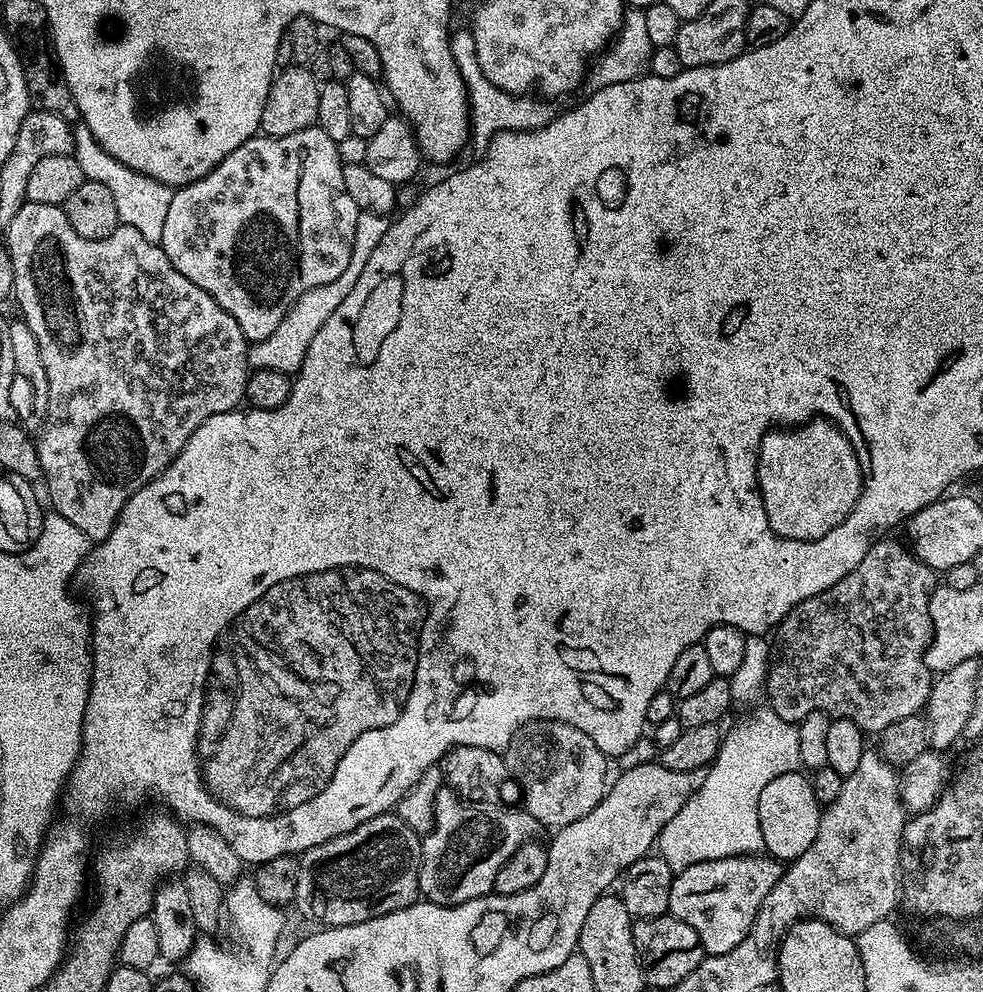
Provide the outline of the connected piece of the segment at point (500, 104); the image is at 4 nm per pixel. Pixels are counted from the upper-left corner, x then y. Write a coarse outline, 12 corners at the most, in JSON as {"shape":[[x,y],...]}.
{"shape":[[471,31],[451,37],[468,87],[470,140],[480,150],[500,132],[531,132],[551,103],[505,95],[482,74]]}

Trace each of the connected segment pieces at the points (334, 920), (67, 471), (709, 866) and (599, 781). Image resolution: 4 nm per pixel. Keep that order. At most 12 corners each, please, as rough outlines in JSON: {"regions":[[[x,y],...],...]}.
{"regions":[[[392,812],[299,857],[329,928],[417,903],[422,837]],[[28,200],[51,507],[89,541],[241,407],[250,341],[159,244]],[[768,854],[691,864],[668,912],[707,955],[746,938],[781,875]],[[531,720],[503,749],[549,830],[604,797],[609,757],[582,730]]]}

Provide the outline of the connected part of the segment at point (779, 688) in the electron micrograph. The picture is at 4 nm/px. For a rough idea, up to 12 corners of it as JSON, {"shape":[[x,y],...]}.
{"shape":[[875,541],[776,625],[766,704],[917,715],[938,576]]}

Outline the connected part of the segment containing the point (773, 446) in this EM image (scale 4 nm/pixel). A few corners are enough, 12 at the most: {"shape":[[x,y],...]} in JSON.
{"shape":[[831,421],[763,436],[756,481],[772,529],[824,537],[863,472]]}

